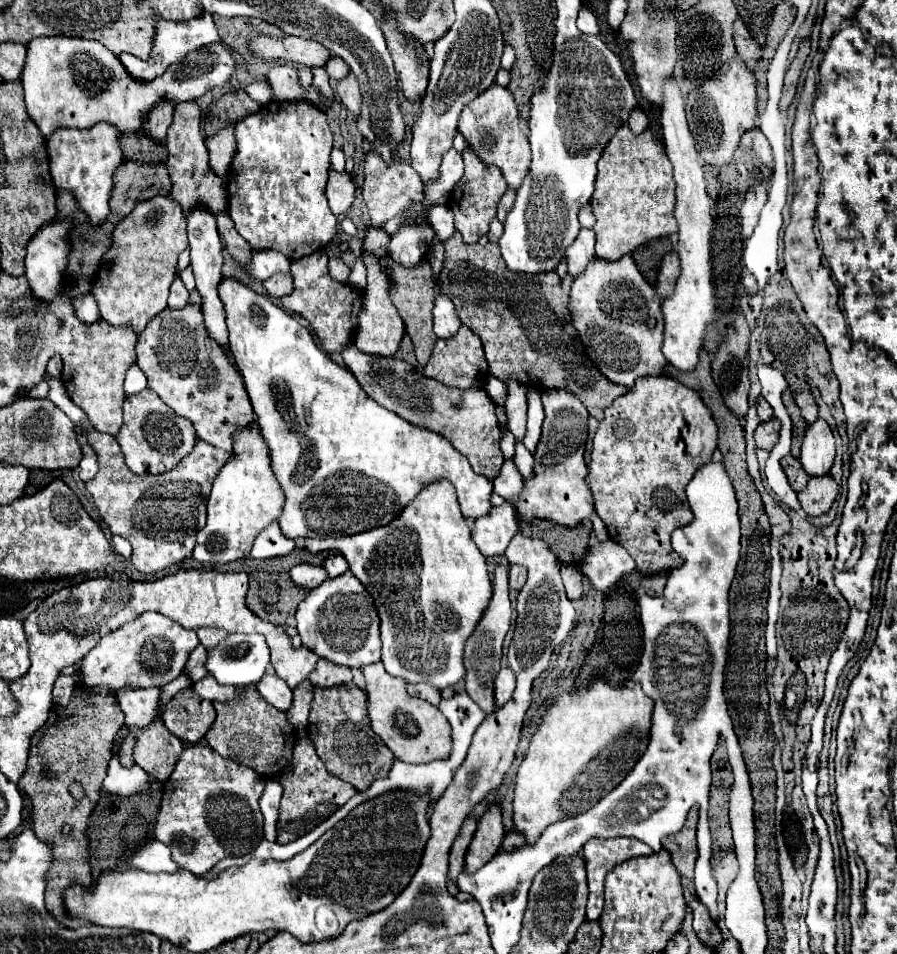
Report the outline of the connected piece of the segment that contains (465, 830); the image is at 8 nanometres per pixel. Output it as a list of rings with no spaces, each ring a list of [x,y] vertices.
[[[466,818],[454,844],[452,844],[452,850],[450,850],[450,868],[448,868],[448,876],[452,882],[456,882],[458,874],[464,870],[464,854],[466,854],[466,848],[476,832],[476,820],[474,818]]]

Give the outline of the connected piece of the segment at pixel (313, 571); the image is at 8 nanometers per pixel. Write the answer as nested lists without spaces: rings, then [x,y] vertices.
[[[298,564],[290,570],[290,578],[292,582],[296,582],[302,588],[316,588],[320,586],[328,574],[322,566],[312,566],[312,564]]]

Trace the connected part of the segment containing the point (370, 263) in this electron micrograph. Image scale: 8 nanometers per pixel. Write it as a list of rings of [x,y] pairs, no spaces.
[[[364,254],[364,264],[368,270],[368,286],[366,286],[366,296],[364,296],[364,310],[360,314],[360,326],[356,330],[356,340],[354,346],[370,356],[382,356],[382,358],[392,358],[398,352],[400,340],[404,336],[404,322],[398,316],[396,308],[392,306],[388,298],[388,280],[384,270],[378,264],[378,258],[372,258],[372,254]]]

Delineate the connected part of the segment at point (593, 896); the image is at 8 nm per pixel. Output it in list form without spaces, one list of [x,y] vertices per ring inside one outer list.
[[[590,838],[584,844],[584,858],[586,858],[586,872],[588,872],[588,904],[586,904],[586,918],[596,920],[602,914],[604,904],[604,878],[606,874],[620,862],[636,858],[636,856],[650,856],[652,848],[636,838]]]

